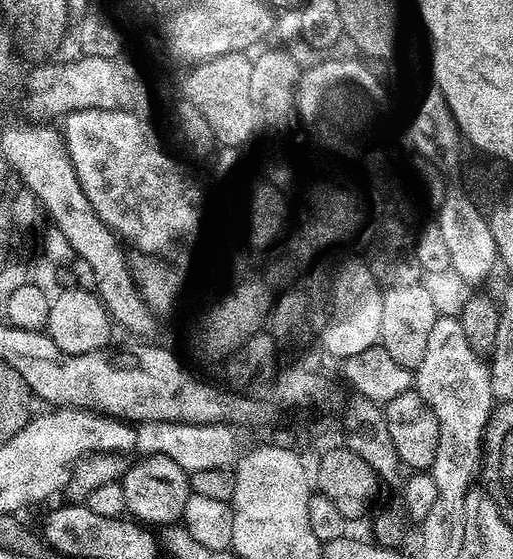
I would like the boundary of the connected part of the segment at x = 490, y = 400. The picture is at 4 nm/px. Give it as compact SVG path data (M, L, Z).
M441 314L431 326L426 357L415 370L415 382L421 397L431 406L440 426L441 436L436 447L435 462L429 469L435 482L436 495L447 498L466 496L480 469L484 432L495 406L489 367L467 342L460 319L456 315Z

